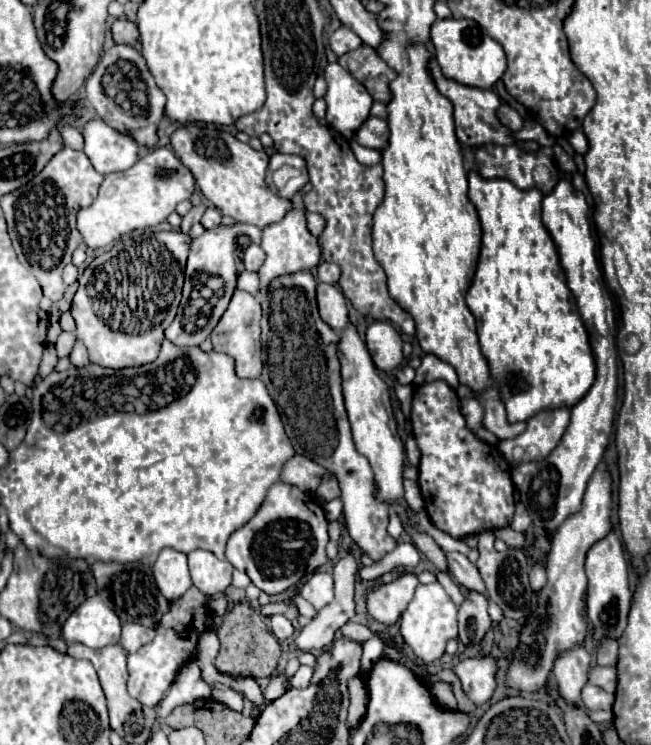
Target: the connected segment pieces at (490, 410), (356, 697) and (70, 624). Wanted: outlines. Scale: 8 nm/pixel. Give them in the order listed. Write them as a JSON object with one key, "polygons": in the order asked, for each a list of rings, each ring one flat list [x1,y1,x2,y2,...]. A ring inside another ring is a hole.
{"polygons":[[[490,386,482,392,482,406,484,406,482,426,494,436,498,436,500,440,514,438,516,434,520,434,520,430,524,430,526,424,508,424,506,410,504,410,504,404,500,400,496,386]],[[360,676,352,678,352,682,348,684,350,688,350,710,348,710,348,726,356,728,366,712,366,704,368,704,368,692,366,692,366,684]],[[92,596,84,600,66,620,62,626,62,636,66,644,84,644,88,648,104,648,110,644,120,642,122,624,104,602,100,602,100,596]]]}

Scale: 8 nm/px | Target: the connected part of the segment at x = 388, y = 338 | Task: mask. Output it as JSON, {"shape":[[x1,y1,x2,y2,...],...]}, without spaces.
{"shape":[[372,322,366,328,366,346,378,370,394,370,402,364,402,338,388,322]]}

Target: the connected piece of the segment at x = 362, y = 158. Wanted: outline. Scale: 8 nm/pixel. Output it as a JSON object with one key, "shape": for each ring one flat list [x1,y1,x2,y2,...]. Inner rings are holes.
{"shape":[[352,142,352,152,354,152,354,156,356,156,356,160,358,160,360,164,372,166,372,164,378,164,378,162,380,162,380,150,360,146,358,142]]}

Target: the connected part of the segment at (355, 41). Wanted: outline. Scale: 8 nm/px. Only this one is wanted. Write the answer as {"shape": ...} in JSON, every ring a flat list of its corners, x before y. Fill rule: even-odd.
{"shape":[[340,26,332,36,330,36,330,48,334,50,336,56,342,56,350,50,356,50,362,46,362,40,358,34,354,34,348,26]]}

